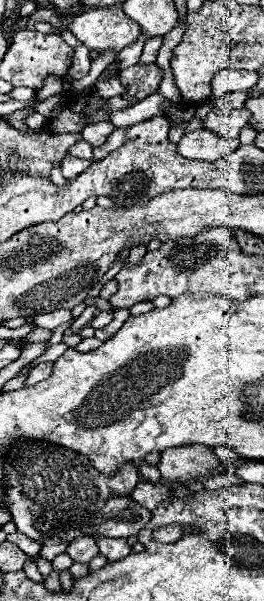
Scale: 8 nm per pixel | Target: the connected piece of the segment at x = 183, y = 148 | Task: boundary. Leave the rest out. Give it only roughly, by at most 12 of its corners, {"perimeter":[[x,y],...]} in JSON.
{"perimeter":[[209,129],[181,137],[179,153],[217,161],[239,147]]}

